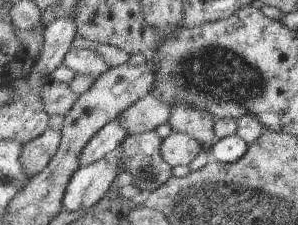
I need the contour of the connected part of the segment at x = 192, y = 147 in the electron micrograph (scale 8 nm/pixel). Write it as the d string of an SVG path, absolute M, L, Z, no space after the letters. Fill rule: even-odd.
M175 131L163 141L162 151L165 161L173 167L177 165L189 165L193 159L199 155L201 145L187 133L177 133Z

